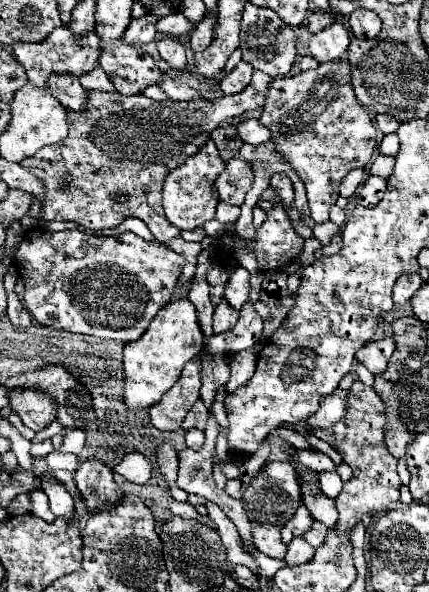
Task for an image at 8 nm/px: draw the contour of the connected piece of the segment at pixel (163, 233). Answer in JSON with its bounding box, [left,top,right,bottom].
[20,70,272,242]

